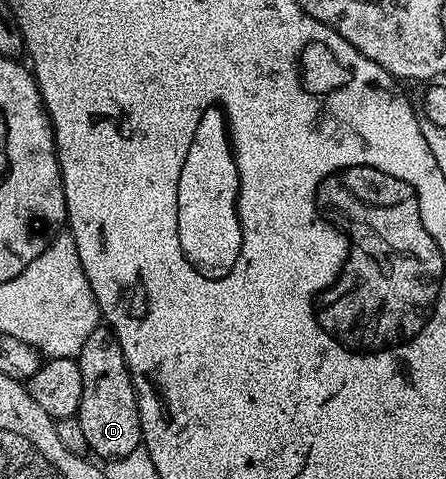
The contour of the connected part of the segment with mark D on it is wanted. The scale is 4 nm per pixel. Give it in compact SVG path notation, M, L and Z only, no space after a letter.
M98 326L83 342L83 350L75 357L79 374L83 374L83 398L79 402L76 419L83 426L83 438L87 438L87 449L94 457L102 456L102 461L117 460L123 454L142 447L141 415L137 405L137 395L133 389L133 379L127 370L123 350L108 327Z

